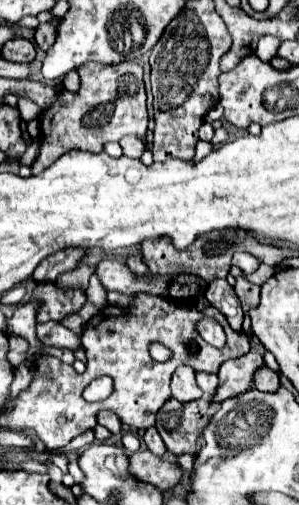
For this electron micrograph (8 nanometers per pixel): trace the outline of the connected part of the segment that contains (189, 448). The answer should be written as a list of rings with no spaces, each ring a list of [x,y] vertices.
[[[171,398],[165,408],[157,412],[157,430],[167,446],[167,452],[173,456],[191,454],[195,456],[199,450],[199,438],[205,426],[211,422],[207,414],[211,406],[211,398],[199,398],[187,404]]]

